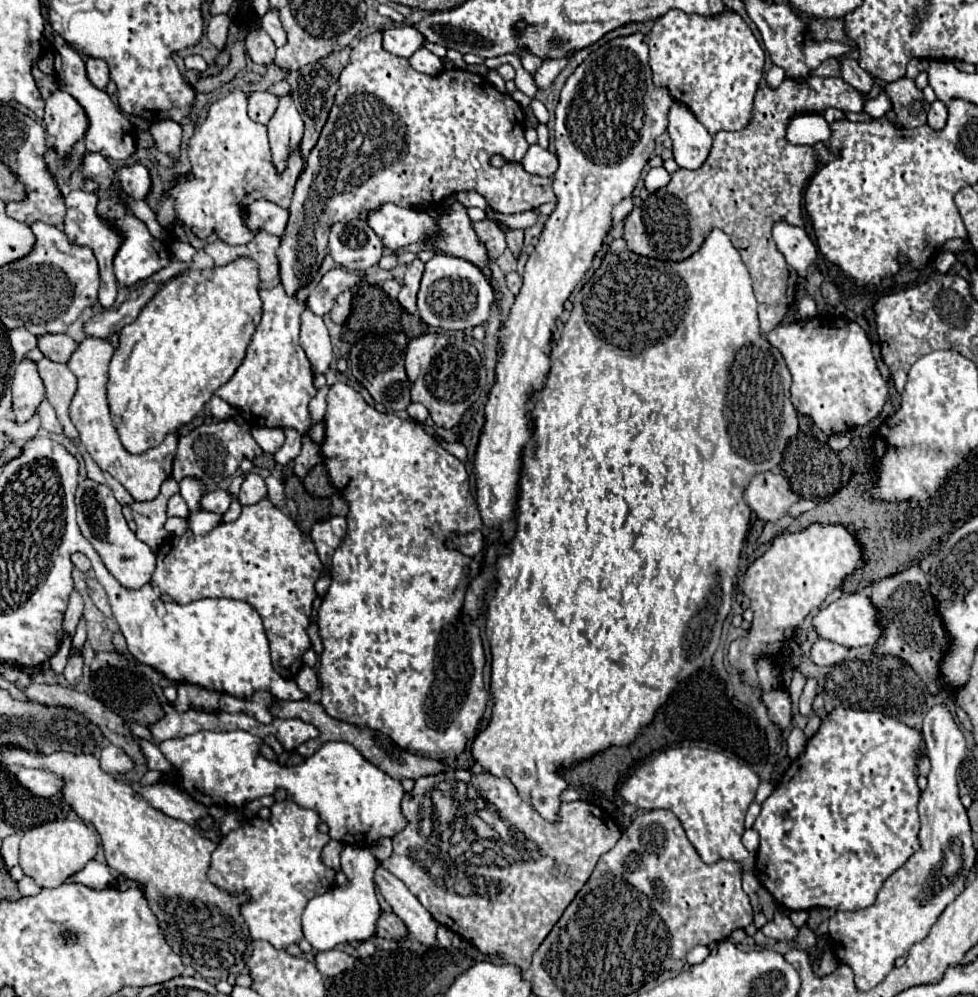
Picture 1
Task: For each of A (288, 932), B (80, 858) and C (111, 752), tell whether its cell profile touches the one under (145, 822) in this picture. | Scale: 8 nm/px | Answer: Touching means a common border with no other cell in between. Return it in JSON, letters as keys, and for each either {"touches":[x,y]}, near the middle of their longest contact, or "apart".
{"A":{"touches":[230,893]},"B":{"touches":[89,822]},"C":{"touches":[104,770]}}

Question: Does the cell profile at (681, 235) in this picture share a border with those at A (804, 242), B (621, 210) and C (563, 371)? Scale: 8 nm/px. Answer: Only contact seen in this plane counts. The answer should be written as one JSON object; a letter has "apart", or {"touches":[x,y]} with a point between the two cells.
{"A":{"touches":[777,244]},"B":{"touches":[629,212]},"C":{"touches":[697,249]}}

